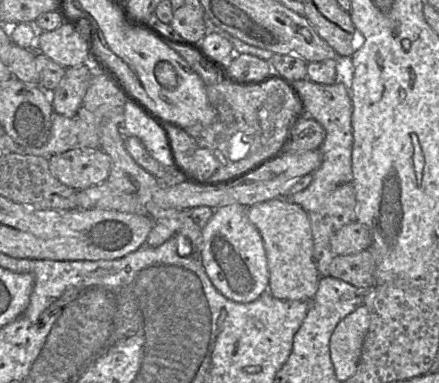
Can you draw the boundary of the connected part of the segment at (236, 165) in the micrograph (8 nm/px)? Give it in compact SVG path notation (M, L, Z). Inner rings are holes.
M275 79L262 85L243 87L221 80L220 83L206 86L206 93L216 113L211 124L188 129L183 129L168 121L165 125L178 163L199 179L219 180L246 173L276 152L282 145L286 145L289 139L289 125L298 112L298 101L290 88L282 81Z

